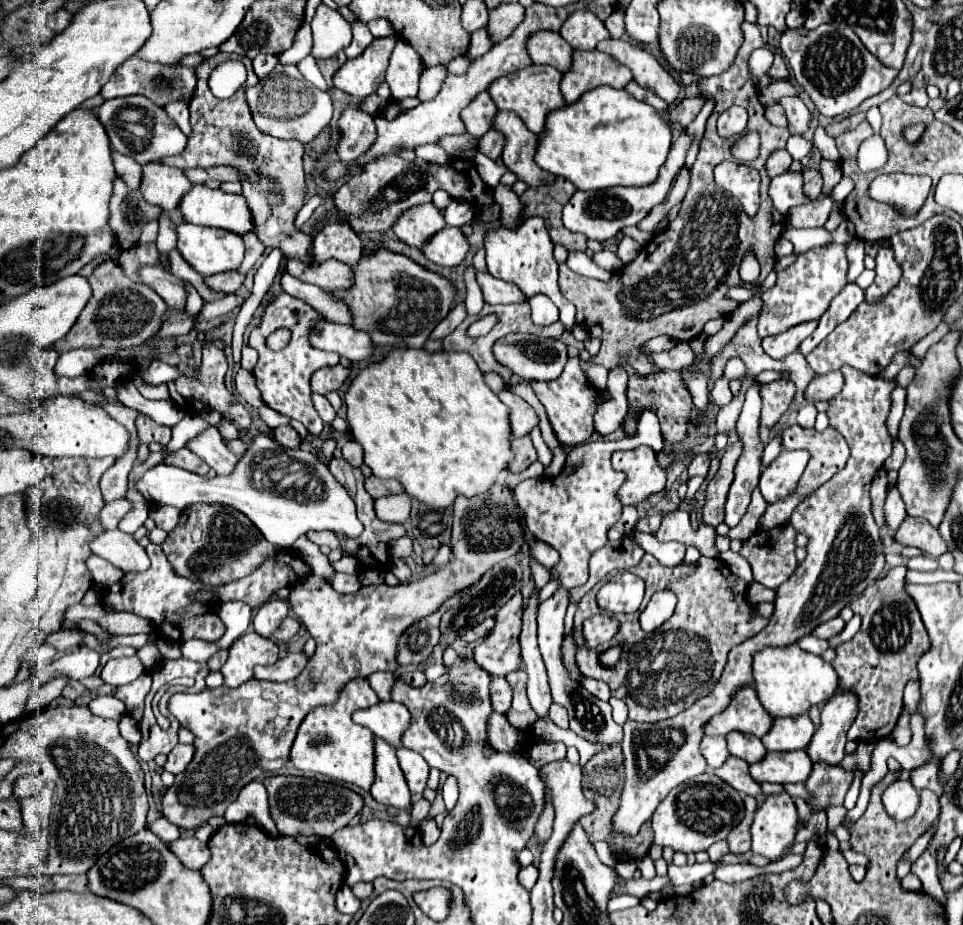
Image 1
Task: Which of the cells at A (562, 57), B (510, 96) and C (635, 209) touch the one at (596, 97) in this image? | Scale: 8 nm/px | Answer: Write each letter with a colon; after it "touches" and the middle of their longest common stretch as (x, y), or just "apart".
A: apart
B: touches (546, 116)
C: touches (630, 185)

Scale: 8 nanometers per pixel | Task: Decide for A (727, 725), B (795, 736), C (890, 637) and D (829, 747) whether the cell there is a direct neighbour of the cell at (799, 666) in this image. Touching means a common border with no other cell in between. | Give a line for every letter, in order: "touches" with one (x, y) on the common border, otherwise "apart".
A: touches (761, 703)
B: touches (790, 716)
C: touches (837, 677)
D: touches (827, 699)

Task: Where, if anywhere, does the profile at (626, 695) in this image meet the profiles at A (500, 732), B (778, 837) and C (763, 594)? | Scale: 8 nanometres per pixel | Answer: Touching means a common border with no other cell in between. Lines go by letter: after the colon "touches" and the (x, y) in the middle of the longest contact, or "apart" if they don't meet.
A: apart
B: apart
C: touches (747, 597)

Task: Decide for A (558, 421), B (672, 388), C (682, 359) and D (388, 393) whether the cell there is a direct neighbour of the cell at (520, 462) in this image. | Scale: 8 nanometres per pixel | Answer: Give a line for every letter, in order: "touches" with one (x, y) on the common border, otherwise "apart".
A: apart
B: apart
C: apart
D: touches (512, 454)

